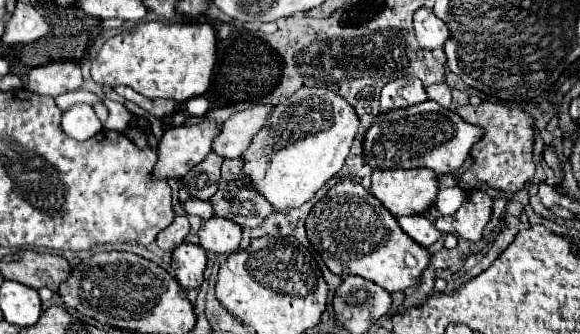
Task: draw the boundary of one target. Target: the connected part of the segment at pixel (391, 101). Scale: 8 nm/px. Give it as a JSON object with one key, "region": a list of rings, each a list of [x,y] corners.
{"region":[[[401,77],[387,83],[381,89],[381,113],[389,113],[391,109],[401,109],[407,105],[417,105],[427,101],[425,87],[417,77]]]}

